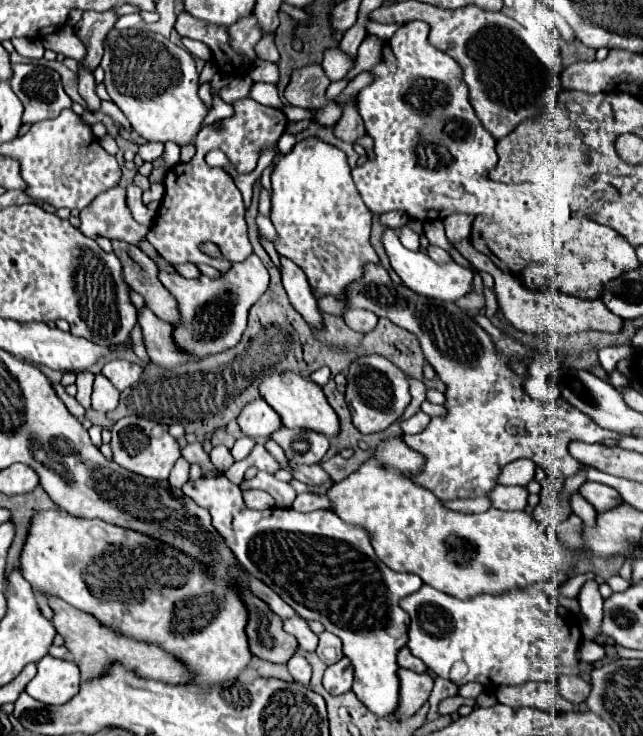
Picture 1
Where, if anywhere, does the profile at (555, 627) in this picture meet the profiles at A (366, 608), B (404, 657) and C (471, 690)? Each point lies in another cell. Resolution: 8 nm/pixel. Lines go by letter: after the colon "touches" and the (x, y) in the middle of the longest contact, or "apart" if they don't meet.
A: touches (407, 612)
B: touches (417, 657)
C: touches (476, 682)

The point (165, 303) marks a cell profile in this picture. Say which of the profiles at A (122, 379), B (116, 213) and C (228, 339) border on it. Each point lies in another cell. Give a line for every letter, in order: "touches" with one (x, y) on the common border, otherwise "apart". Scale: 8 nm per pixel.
A: apart
B: touches (124, 241)
C: touches (173, 297)

